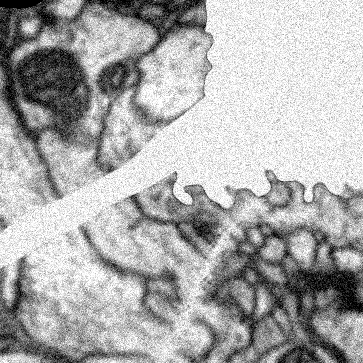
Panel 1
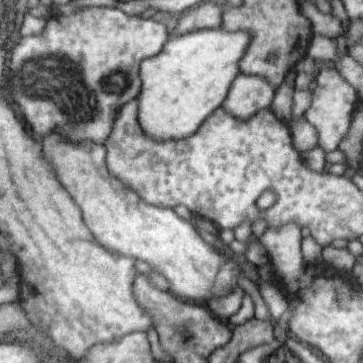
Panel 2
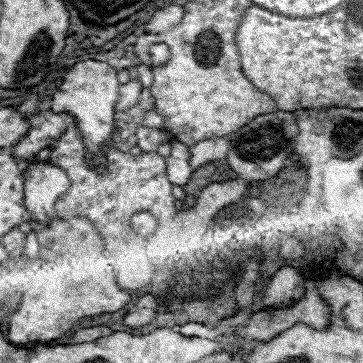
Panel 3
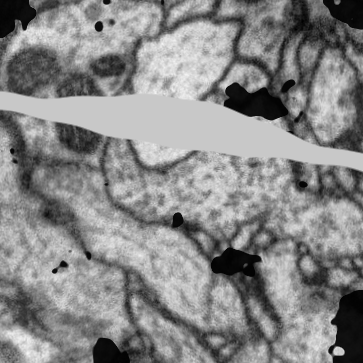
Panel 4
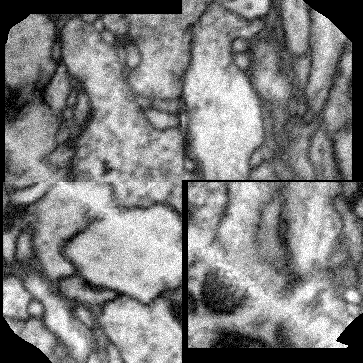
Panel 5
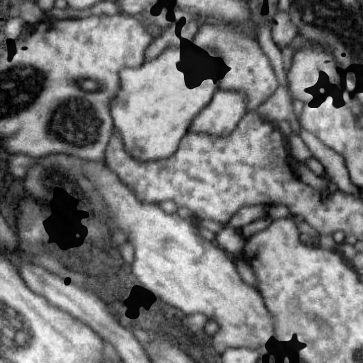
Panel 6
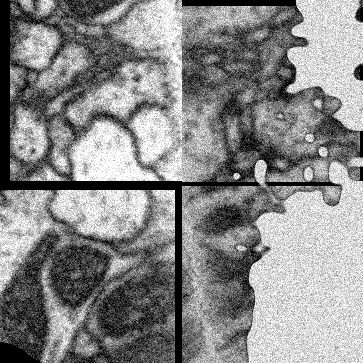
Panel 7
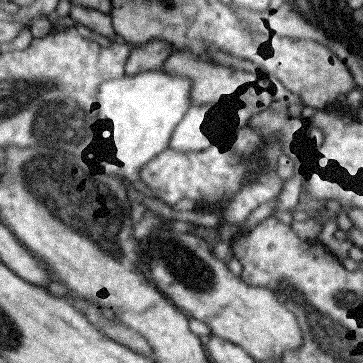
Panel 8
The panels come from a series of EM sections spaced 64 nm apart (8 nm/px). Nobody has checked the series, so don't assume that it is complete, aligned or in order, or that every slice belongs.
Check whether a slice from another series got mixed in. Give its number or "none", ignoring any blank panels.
3

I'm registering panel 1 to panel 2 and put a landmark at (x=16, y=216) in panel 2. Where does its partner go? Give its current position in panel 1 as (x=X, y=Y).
(x=1, y=210)

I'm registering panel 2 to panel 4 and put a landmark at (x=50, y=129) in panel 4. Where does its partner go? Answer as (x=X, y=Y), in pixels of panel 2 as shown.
(x=51, y=118)

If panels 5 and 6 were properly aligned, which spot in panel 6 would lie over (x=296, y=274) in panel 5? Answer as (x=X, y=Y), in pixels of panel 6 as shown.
(x=20, y=185)

